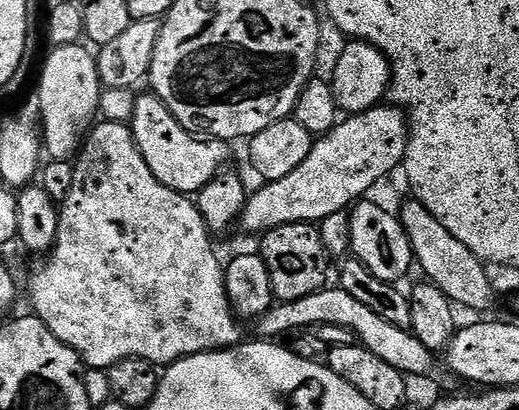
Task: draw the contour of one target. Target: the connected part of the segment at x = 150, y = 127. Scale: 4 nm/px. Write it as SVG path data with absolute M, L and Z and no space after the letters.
M154 93L146 94L136 94L129 120L137 149L141 157L145 157L145 165L149 165L149 173L153 173L161 185L182 195L194 196L224 170L228 144L221 139L200 137L186 131Z

